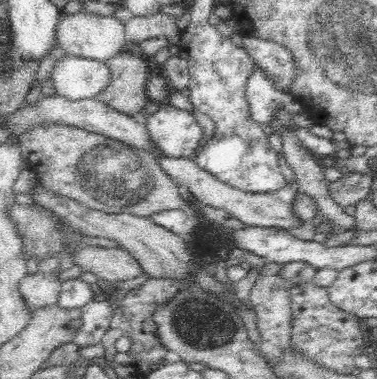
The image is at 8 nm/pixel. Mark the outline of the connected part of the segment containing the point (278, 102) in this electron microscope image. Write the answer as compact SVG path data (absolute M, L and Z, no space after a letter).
M259 66L249 76L245 94L249 102L249 114L260 126L269 125L278 108L286 109L291 117L303 111L295 96L277 91L273 81Z

